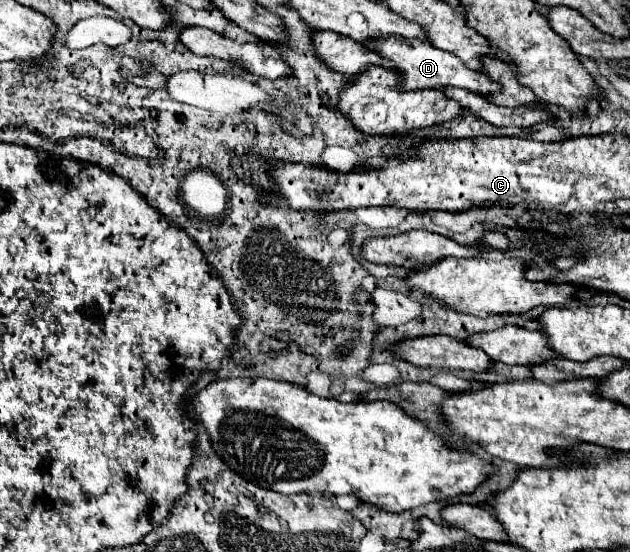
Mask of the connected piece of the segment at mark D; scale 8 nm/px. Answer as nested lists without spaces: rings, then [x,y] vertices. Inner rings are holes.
[[[390,36],[386,40],[368,42],[366,46],[380,52],[382,58],[386,58],[386,60],[390,60],[398,66],[400,76],[404,78],[404,88],[406,90],[442,90],[442,88],[454,86],[454,88],[464,88],[464,90],[470,90],[470,92],[478,92],[482,96],[496,94],[496,92],[502,90],[502,84],[496,84],[484,72],[472,72],[450,52],[434,48],[432,44],[422,42],[422,40],[406,40],[406,38]]]

